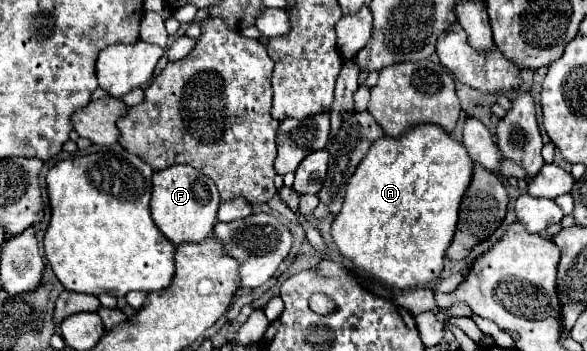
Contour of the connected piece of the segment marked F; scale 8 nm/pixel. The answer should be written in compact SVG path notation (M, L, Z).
M180 164L180 166L170 166L166 170L154 172L152 184L154 184L152 200L150 200L152 220L174 246L180 246L186 242L202 242L204 238L208 238L208 234L212 234L216 212L220 206L220 196L210 178L206 178L192 166Z

